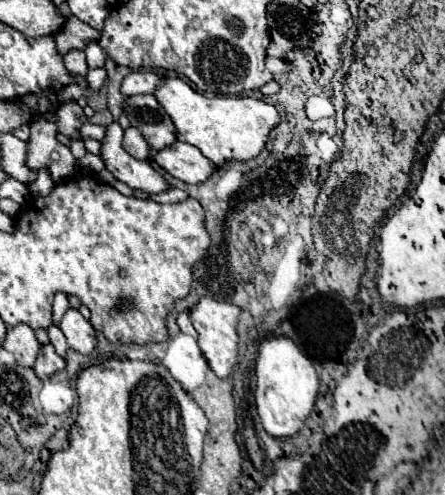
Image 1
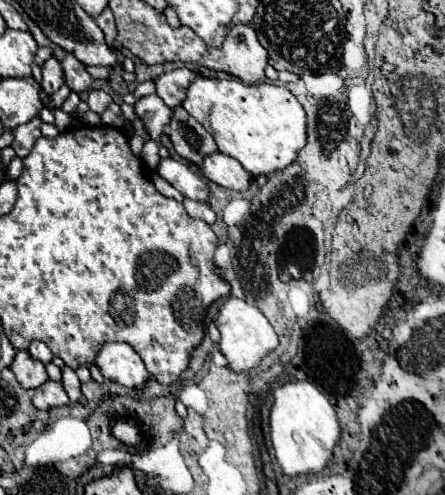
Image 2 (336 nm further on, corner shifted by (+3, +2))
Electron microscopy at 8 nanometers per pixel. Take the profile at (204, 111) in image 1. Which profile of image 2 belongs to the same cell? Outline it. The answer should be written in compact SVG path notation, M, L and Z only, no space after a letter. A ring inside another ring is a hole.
M199 76L187 88L187 100L181 106L215 138L221 154L237 158L253 176L269 176L287 168L307 144L305 110L285 86Z

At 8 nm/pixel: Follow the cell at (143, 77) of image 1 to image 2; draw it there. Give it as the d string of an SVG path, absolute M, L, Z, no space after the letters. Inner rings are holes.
M177 68L171 72L161 74L155 84L157 84L157 94L163 98L163 102L171 108L183 104L185 100L185 92L189 88L189 84L197 78L199 74L189 70L189 68Z

